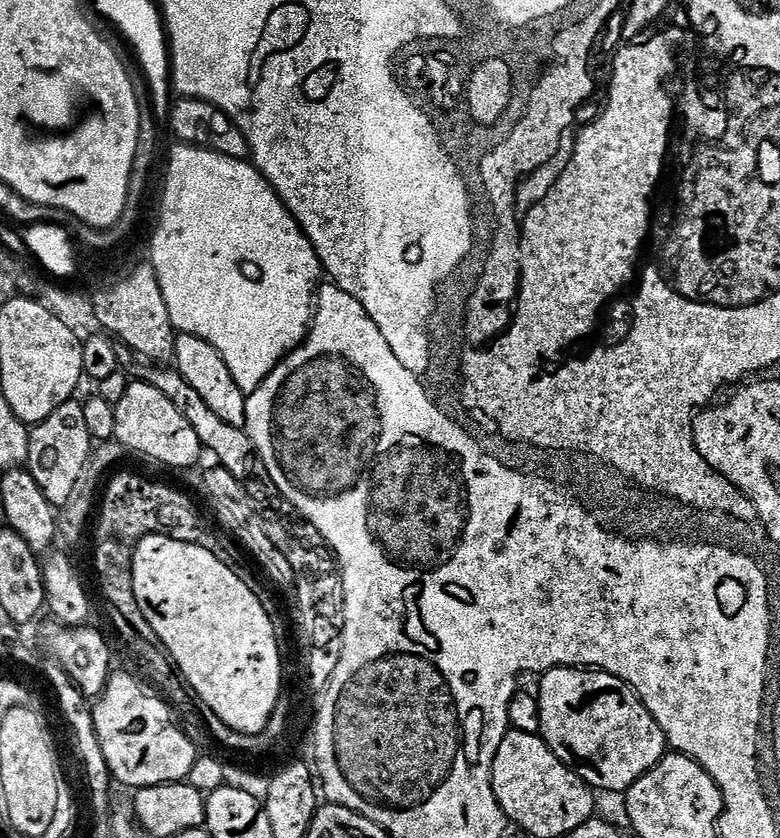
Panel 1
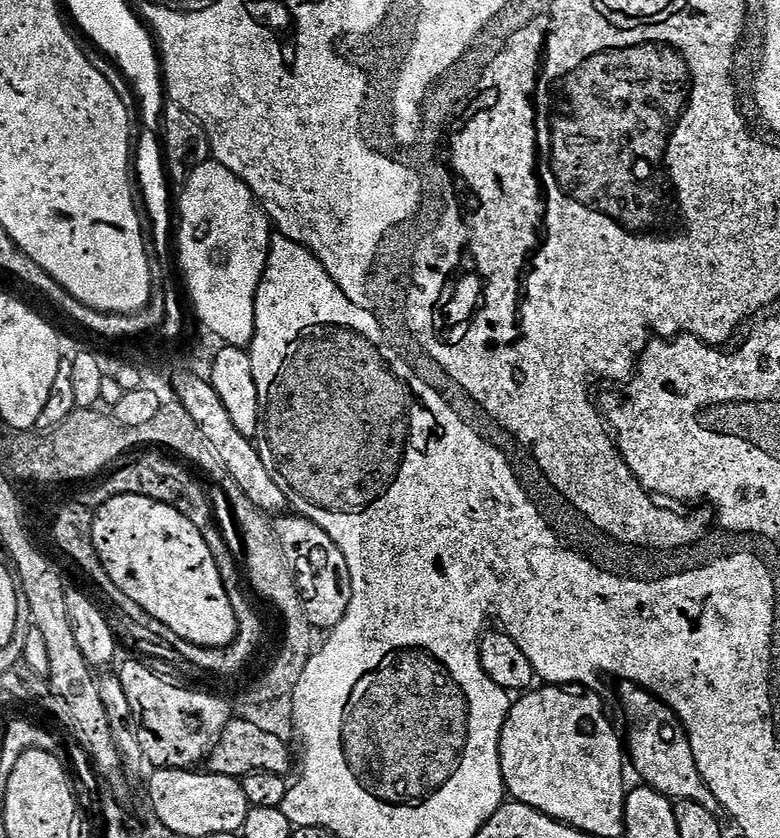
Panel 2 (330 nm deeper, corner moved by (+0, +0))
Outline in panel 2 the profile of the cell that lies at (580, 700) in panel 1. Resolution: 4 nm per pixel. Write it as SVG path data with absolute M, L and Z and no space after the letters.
M621 683L620 708L624 711L624 720L628 723L628 740L626 736L626 756L636 767L636 772L641 776L647 787L658 790L673 802L685 800L698 802L710 810L710 814L723 817L725 815L722 802L714 798L710 786L698 774L698 762L694 762L694 750L690 750L690 742L686 730L680 724L676 713L672 712L665 704L661 704L652 693L637 684Z

